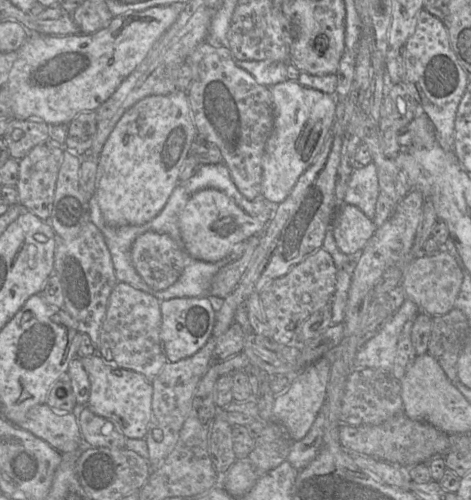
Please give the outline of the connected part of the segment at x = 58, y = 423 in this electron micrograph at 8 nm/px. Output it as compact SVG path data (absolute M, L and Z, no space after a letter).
M46 404L31 408L17 427L44 440L60 453L76 452L84 447L77 417L72 412L57 412Z

